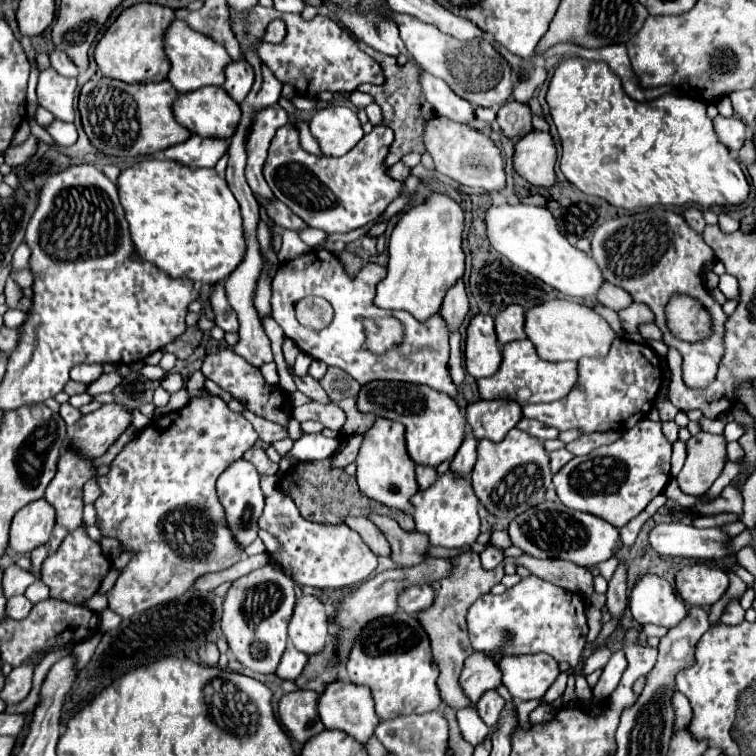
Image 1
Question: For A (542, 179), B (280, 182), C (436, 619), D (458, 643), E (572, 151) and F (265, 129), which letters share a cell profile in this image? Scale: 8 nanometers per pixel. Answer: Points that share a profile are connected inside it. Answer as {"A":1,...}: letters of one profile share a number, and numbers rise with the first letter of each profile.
{"A":1,"B":2,"C":3,"D":3,"E":4,"F":5}

